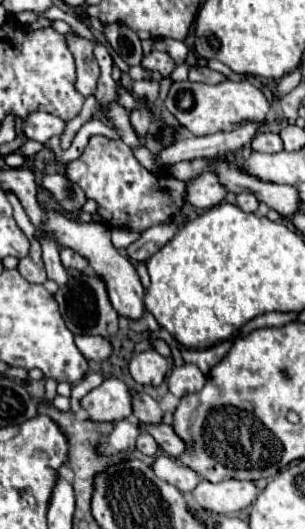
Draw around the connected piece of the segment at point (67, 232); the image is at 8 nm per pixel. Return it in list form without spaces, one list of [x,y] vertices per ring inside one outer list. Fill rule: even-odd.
[[[46,210],[46,218],[42,222],[42,228],[46,232],[52,232],[54,238],[58,240],[60,246],[66,246],[66,248],[72,248],[76,250],[78,254],[86,256],[90,260],[90,266],[92,270],[104,278],[106,282],[106,288],[108,288],[108,296],[110,296],[110,302],[114,306],[114,310],[122,316],[122,318],[130,318],[130,320],[138,320],[144,312],[144,288],[140,284],[140,278],[136,274],[136,268],[132,266],[132,262],[122,256],[114,246],[112,242],[108,240],[108,232],[110,228],[104,226],[104,224],[92,224],[92,222],[78,222],[78,220],[70,220],[66,216],[62,216],[60,212],[52,212],[52,210]]]

